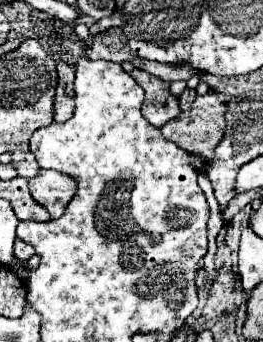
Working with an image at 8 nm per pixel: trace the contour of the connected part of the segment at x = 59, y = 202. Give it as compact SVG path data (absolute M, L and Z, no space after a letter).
M39 170L39 174L29 180L29 192L33 200L51 214L51 218L59 218L75 196L77 182L57 170Z

